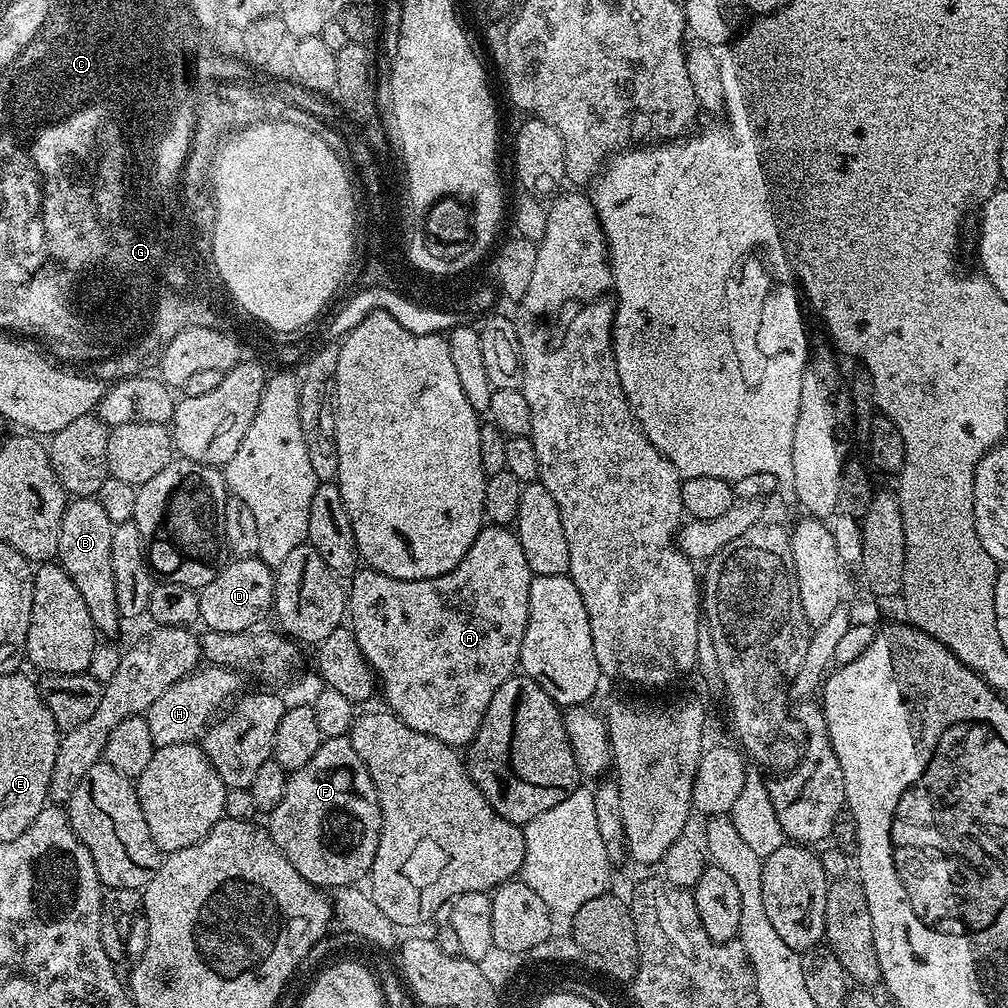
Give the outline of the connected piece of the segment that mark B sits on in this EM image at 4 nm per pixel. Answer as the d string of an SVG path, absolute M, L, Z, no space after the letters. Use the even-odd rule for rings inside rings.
M72 498L64 505L62 514L62 531L58 533L58 550L56 560L60 567L66 570L66 574L78 586L78 594L86 602L86 610L90 610L90 618L94 622L97 633L104 638L112 638L112 635L119 630L122 625L122 617L116 605L116 591L114 590L114 574L112 573L112 563L110 562L110 538L114 525L110 518L106 518L106 513L102 511L102 506L95 498Z

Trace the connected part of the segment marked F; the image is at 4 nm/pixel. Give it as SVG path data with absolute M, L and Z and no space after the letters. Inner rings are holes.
M329 736L321 739L314 758L296 771L300 776L300 814L296 814L296 830L288 830L284 846L278 846L282 854L302 874L302 878L325 890L339 890L360 882L372 870L372 863L378 850L382 814L378 802L378 790L354 746L347 736Z

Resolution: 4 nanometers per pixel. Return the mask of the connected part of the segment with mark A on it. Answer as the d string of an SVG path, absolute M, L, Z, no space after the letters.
M494 523L481 527L478 538L454 570L429 580L399 580L361 567L351 577L346 592L346 616L360 652L378 681L379 691L384 691L387 711L406 722L410 730L430 734L430 738L438 738L457 750L471 744L484 721L490 698L494 698L494 690L514 675L520 663L532 577L515 531Z

